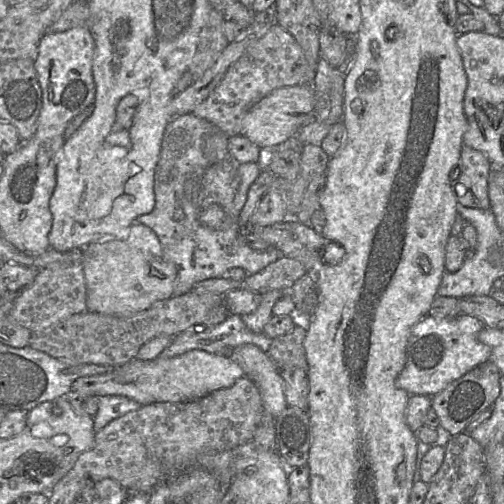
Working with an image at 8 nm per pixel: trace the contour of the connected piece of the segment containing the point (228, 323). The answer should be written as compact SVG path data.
M229 313L221 323L193 325L176 334L158 357L173 358L191 350L215 354L223 348L234 349L242 344L254 344L267 352L272 340L264 333L252 332L241 315Z

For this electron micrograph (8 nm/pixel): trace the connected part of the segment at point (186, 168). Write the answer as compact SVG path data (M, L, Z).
M191 113L173 117L167 124L159 160L154 175L155 206L148 214L135 219L150 228L159 239L164 256L177 267L173 296L181 296L192 290L200 281L226 277L231 268L239 267L247 274L256 274L283 256L274 246L258 251L243 240L239 224L239 214L245 204L248 190L258 177L263 164L246 162L238 164L234 197L227 217L218 228L210 228L199 221L200 212L209 205L216 204L206 194L202 186L202 176L212 164L204 156L206 139L218 129L207 120Z

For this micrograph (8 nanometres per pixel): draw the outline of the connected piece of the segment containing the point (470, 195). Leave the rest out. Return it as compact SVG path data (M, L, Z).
M462 145L460 175L453 182L453 190L459 204L477 209L490 209L488 176L492 169L486 155L467 145Z

